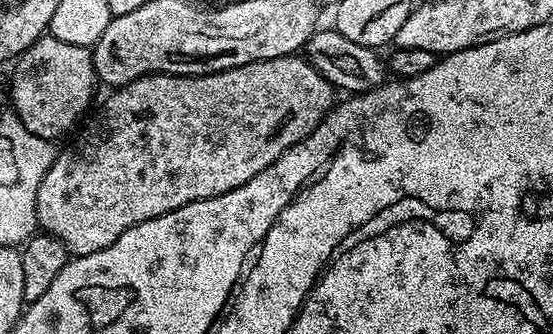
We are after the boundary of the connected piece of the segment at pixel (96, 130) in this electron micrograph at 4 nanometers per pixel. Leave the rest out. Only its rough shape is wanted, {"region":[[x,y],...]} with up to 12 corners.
{"region":[[297,54],[142,75],[55,154],[74,257],[252,181],[336,88]]}

